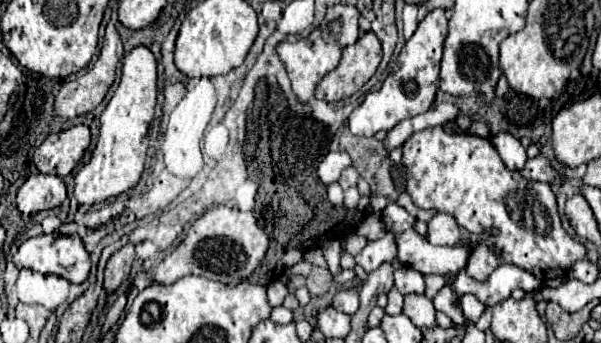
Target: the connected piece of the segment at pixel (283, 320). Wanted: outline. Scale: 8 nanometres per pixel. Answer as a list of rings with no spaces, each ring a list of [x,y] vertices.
[[[284,306],[274,308],[274,312],[272,312],[272,316],[270,316],[270,320],[280,322],[280,324],[290,324],[292,318],[294,318],[294,316],[292,316],[292,310],[286,310]]]

